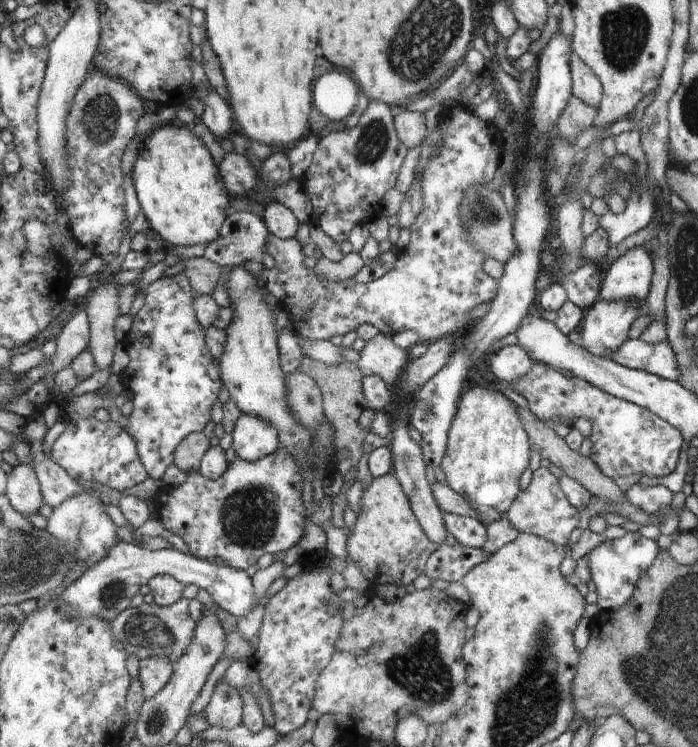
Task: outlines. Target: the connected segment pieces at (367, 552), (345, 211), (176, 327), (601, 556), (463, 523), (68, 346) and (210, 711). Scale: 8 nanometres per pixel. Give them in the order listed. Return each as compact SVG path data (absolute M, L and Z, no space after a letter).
M390 472L369 483L359 501L360 510L347 538L346 552L366 577L376 585L412 584L425 568L437 546L428 538L412 512L400 481Z
M369 99L356 126L330 132L317 142L312 163L301 180L313 206L310 224L322 228L326 236L342 244L354 226L382 216L381 198L394 188L402 163L408 158L406 154L390 106Z
M184 273L170 278L162 276L146 288L145 294L145 304L134 315L131 329L122 340L130 361L119 378L122 379L124 390L132 392L134 407L123 429L134 441L147 476L160 480L166 468L173 463L178 443L190 433L202 433L206 423L211 420L210 411L218 399L223 382L219 375L218 360L213 358L205 343L206 329L199 323L192 306L196 293L188 277Z
M635 531L628 532L619 539L607 539L588 552L585 560L592 582L596 585L596 608L600 611L616 611L617 608L624 606L632 596L641 574L654 562L659 549L656 540Z
M444 513L443 523L461 545L482 549L487 541L487 526L478 519Z
M78 311L63 327L57 339L58 355L53 365L53 372L70 366L71 362L88 347L91 337L86 311Z
M225 680L218 681L204 715L211 726L230 730L241 724L243 717L243 700L240 690L228 686Z

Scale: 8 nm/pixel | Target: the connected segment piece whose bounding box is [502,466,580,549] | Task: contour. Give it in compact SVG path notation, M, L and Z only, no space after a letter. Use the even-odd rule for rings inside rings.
M538 467L533 472L529 486L519 491L509 509L502 514L518 532L533 534L552 542L552 544L569 549L569 536L574 528L579 527L579 510L574 508L564 491L561 489L559 478L550 473L545 467Z

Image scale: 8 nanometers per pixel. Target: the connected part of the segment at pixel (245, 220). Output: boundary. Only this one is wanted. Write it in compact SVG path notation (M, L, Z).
M250 210L230 211L216 240L205 246L203 256L220 268L242 265L253 256L264 254L268 234L262 217Z

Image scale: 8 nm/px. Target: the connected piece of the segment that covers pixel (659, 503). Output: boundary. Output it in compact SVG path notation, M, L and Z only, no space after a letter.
M639 482L633 484L623 493L631 505L643 510L650 516L658 512L663 506L671 506L670 503L674 495L663 485L647 486Z

